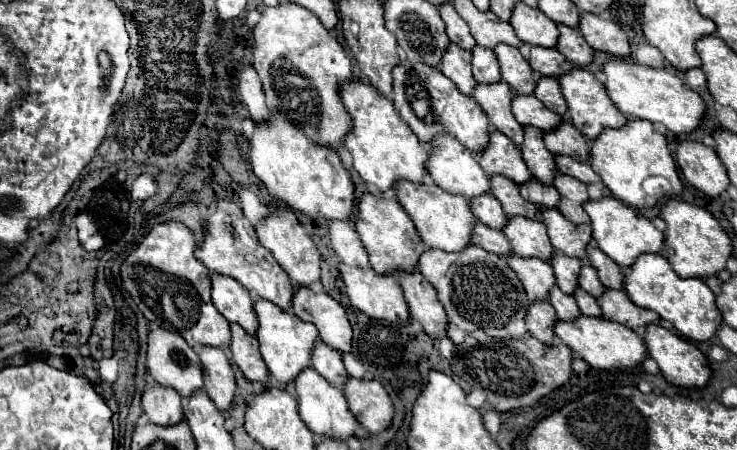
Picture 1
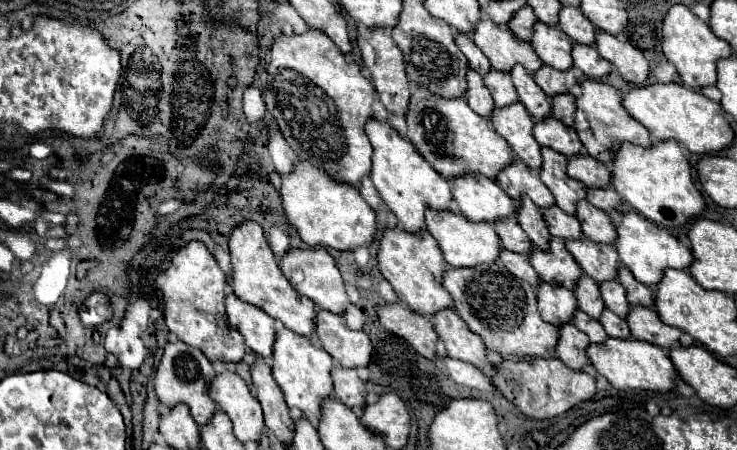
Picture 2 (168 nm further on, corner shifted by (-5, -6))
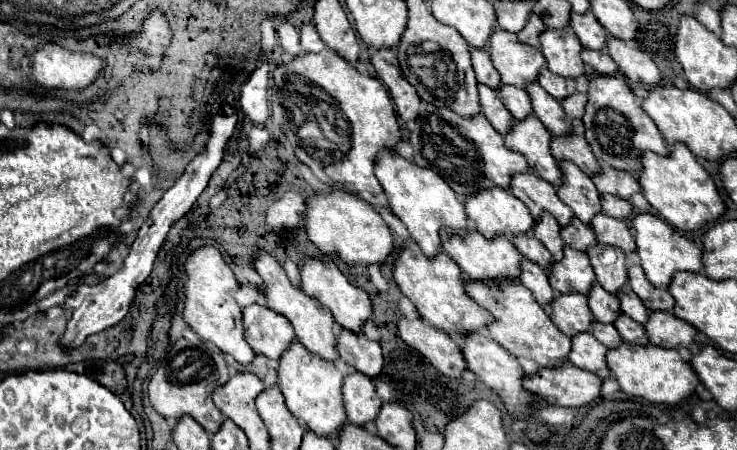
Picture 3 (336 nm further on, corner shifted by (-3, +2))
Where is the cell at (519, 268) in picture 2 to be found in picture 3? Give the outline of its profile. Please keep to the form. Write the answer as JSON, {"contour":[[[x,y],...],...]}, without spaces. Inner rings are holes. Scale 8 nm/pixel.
{"contour":[[[524,259],[524,273],[520,275],[520,283],[532,291],[532,295],[544,309],[552,303],[554,289],[550,287],[544,269],[540,269],[536,263]]]}

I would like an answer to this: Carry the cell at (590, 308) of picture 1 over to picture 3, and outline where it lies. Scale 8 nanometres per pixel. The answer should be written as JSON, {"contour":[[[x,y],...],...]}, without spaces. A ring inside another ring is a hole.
{"contour":[[[622,313],[622,315],[616,319],[614,327],[618,329],[618,333],[622,335],[622,339],[624,339],[624,341],[634,343],[634,345],[648,345],[646,329],[644,329],[640,323],[632,321],[628,315],[624,315],[624,313]]]}

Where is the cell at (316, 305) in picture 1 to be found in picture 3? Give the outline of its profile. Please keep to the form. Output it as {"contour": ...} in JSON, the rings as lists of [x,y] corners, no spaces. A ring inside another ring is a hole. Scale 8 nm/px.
{"contour":[[[342,331],[342,335],[338,337],[340,345],[340,357],[352,365],[356,371],[368,375],[370,379],[380,377],[382,367],[384,367],[384,355],[378,343],[370,341],[364,333],[356,335],[356,333],[348,333]]]}

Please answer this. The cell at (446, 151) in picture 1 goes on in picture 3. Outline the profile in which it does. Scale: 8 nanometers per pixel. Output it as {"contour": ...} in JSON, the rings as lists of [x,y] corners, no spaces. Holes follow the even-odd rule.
{"contour":[[[494,187],[464,199],[466,215],[480,235],[494,239],[498,235],[516,237],[534,229],[534,219],[526,205],[510,191]]]}

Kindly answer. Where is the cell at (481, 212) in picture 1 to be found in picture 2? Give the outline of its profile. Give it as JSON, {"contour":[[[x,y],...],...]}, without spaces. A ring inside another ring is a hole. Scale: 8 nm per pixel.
{"contour":[[[516,215],[514,217],[502,217],[502,219],[494,221],[494,229],[500,237],[502,247],[506,247],[510,251],[516,251],[516,253],[524,253],[524,255],[532,251],[534,245],[528,239],[528,235],[522,231],[522,227],[518,225]]]}

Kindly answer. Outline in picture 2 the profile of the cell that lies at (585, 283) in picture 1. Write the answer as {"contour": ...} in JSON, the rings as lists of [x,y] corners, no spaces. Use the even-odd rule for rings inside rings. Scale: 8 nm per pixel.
{"contour":[[[602,281],[598,283],[600,287],[600,297],[604,301],[604,305],[614,311],[618,317],[626,317],[630,303],[626,301],[626,291],[622,289],[622,285],[618,281]]]}

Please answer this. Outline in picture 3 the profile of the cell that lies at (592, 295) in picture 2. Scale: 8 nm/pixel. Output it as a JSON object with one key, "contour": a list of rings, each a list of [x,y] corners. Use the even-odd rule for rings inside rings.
{"contour":[[[598,283],[588,293],[588,305],[590,305],[590,311],[594,313],[596,321],[600,321],[600,323],[614,323],[618,319],[618,315],[622,313],[620,299],[616,295],[606,293]]]}

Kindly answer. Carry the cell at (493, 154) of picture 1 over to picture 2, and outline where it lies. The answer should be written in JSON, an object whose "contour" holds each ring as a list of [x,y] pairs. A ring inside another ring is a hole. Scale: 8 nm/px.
{"contour":[[[514,159],[510,165],[506,165],[498,175],[496,183],[512,197],[520,199],[522,195],[528,195],[538,207],[550,207],[554,205],[554,195],[550,189],[542,183],[536,169],[530,169],[520,159]]]}

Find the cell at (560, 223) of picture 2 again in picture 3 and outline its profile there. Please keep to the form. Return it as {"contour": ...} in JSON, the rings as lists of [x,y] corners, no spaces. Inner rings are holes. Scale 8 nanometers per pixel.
{"contour":[[[576,217],[570,221],[568,227],[562,227],[560,233],[562,233],[566,245],[576,249],[576,251],[586,251],[586,249],[590,249],[590,247],[594,247],[598,243],[594,231]]]}

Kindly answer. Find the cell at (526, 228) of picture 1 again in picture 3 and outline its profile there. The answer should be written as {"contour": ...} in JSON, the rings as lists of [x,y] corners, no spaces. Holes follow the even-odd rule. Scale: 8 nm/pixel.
{"contour":[[[564,249],[564,259],[552,263],[550,285],[556,293],[588,293],[596,283],[594,269],[586,253],[576,253],[574,249]]]}

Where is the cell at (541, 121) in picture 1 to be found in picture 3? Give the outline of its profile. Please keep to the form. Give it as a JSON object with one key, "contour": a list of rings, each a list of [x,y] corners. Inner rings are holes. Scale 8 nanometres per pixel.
{"contour":[[[570,135],[570,137],[554,137],[552,139],[552,155],[556,161],[570,161],[578,165],[588,177],[600,173],[600,163],[596,161],[590,145],[582,135]]]}

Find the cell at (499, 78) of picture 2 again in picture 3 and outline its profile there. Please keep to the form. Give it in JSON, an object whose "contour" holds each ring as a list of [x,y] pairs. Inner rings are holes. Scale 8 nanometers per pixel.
{"contour":[[[502,85],[498,91],[502,103],[506,105],[506,109],[516,117],[516,119],[526,119],[528,115],[532,115],[532,101],[530,95],[524,89],[516,89],[512,85]]]}

